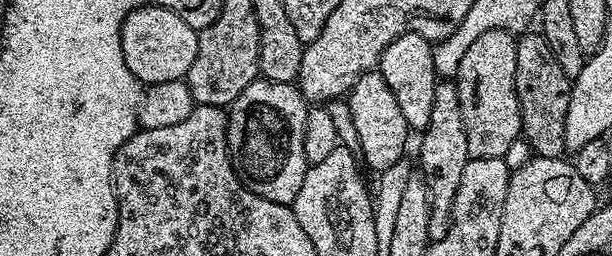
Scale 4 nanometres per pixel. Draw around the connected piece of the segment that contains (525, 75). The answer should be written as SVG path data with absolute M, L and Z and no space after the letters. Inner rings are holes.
M524 32L516 38L518 64L516 65L516 95L522 112L522 138L532 149L533 155L541 158L558 158L566 150L566 112L570 108L573 79L562 72L558 60L554 60L554 52L550 52L550 44L546 44L544 35L539 32Z

